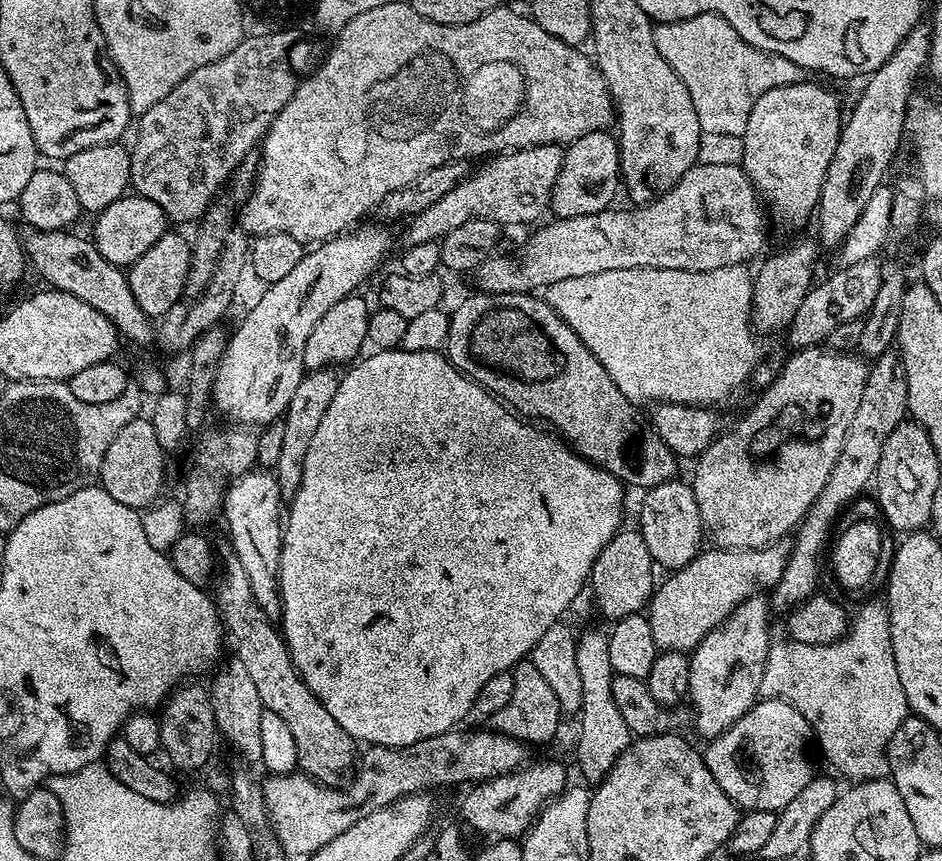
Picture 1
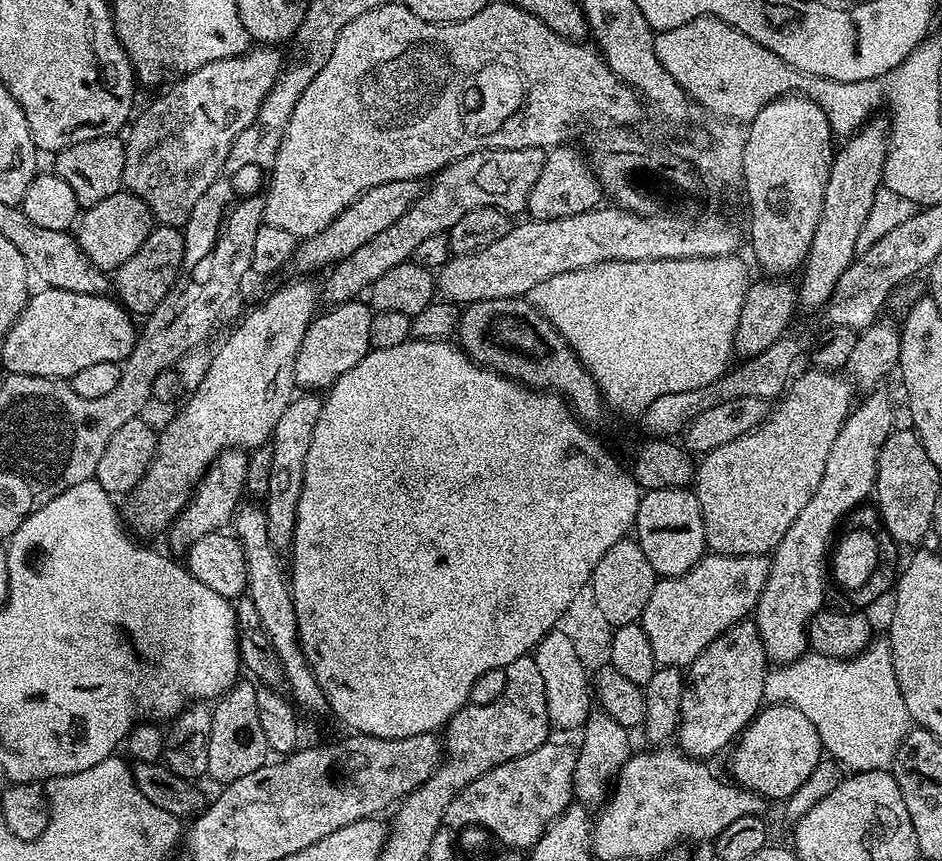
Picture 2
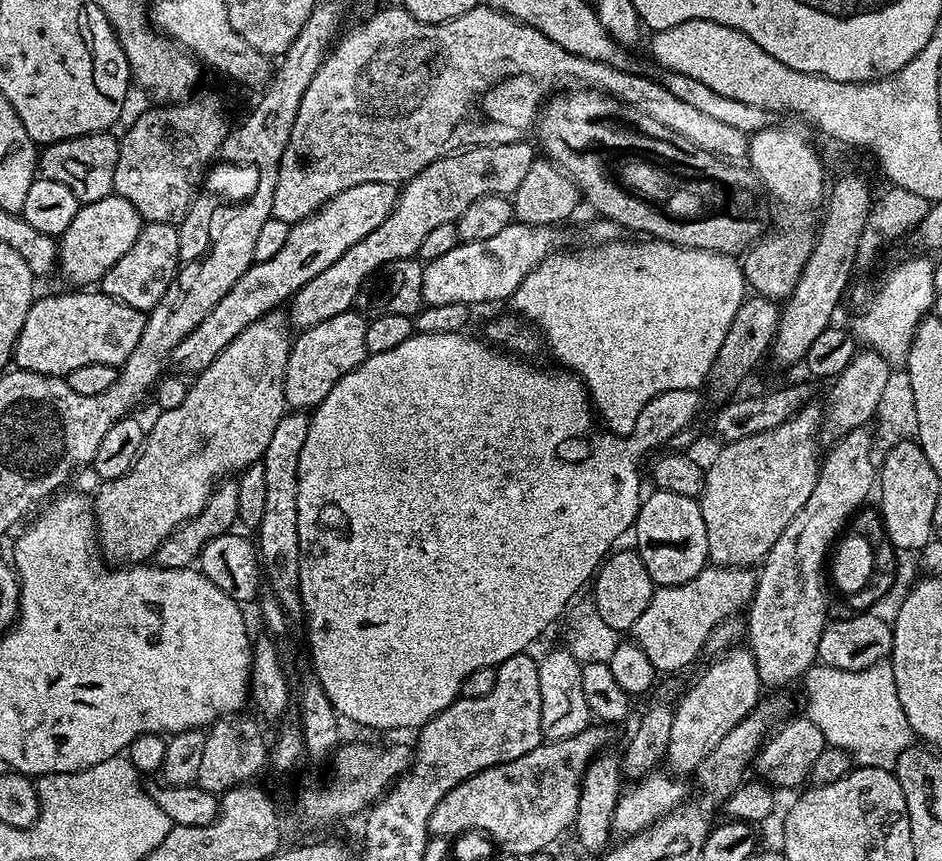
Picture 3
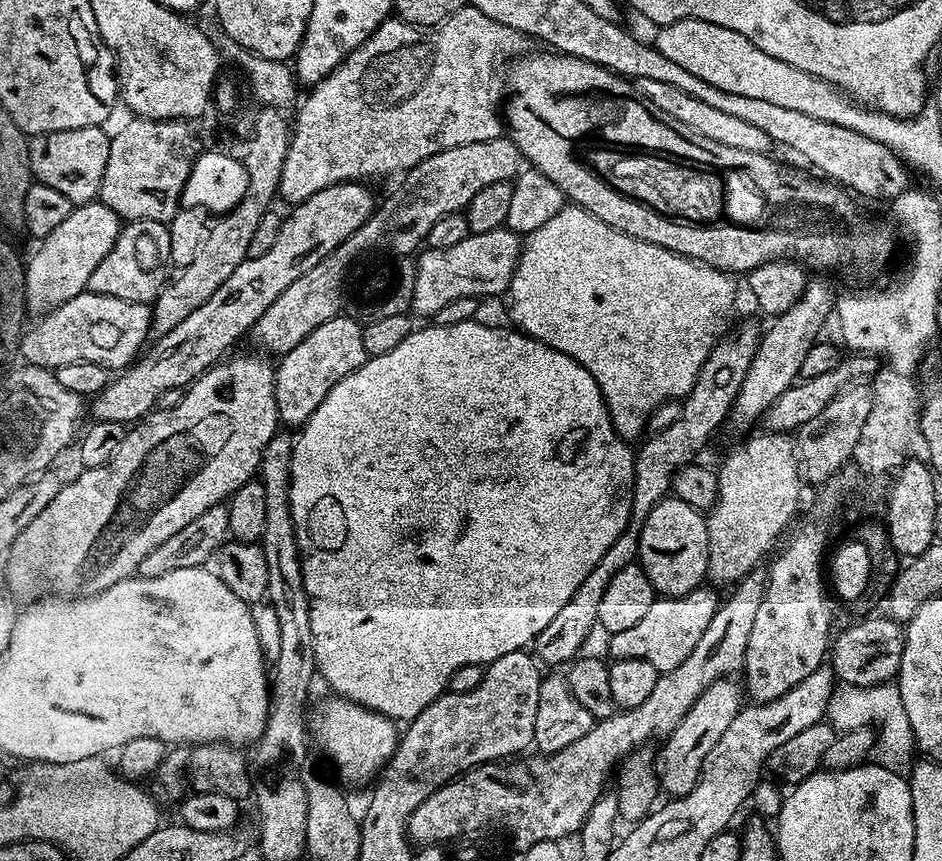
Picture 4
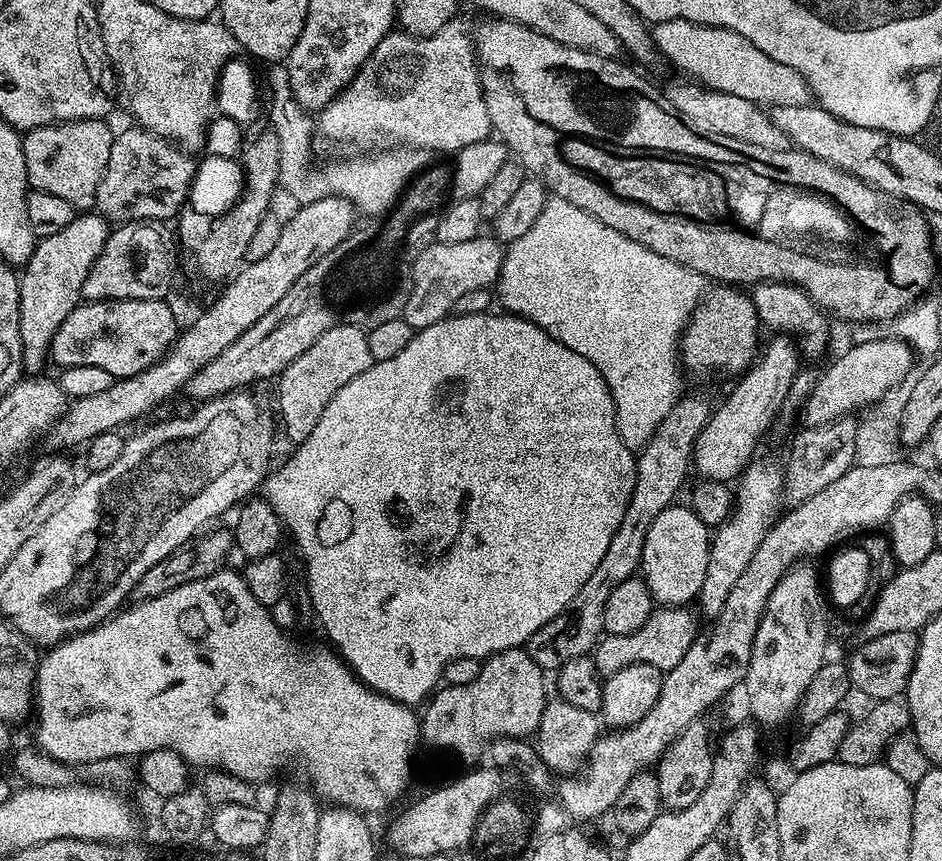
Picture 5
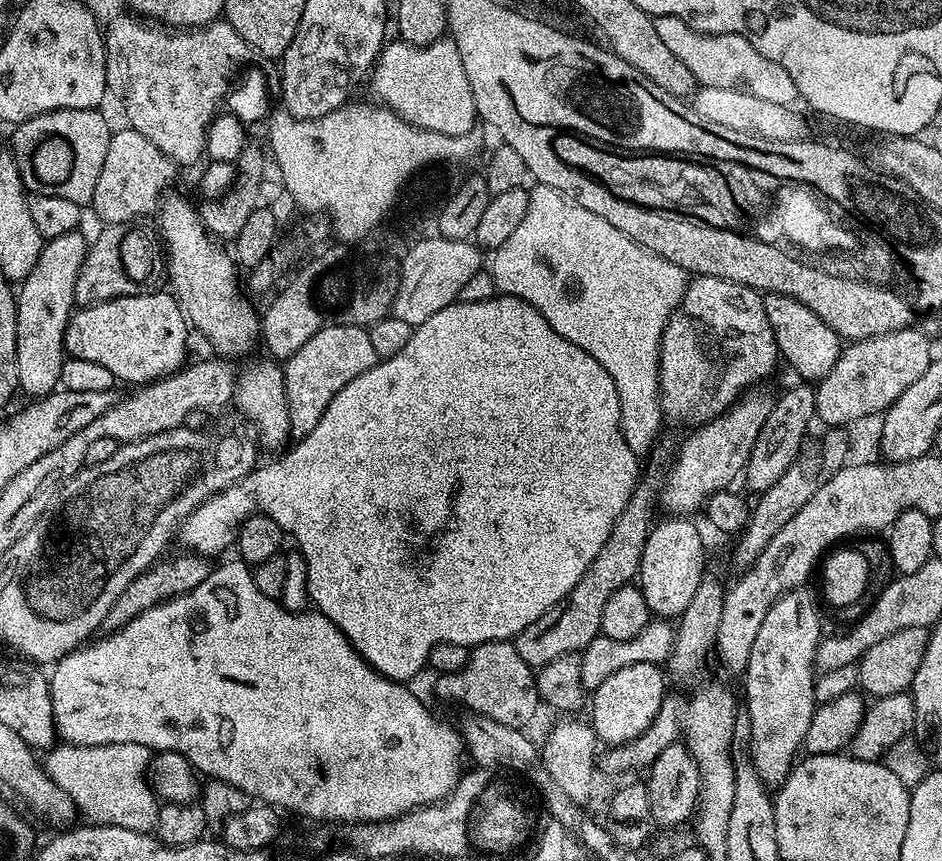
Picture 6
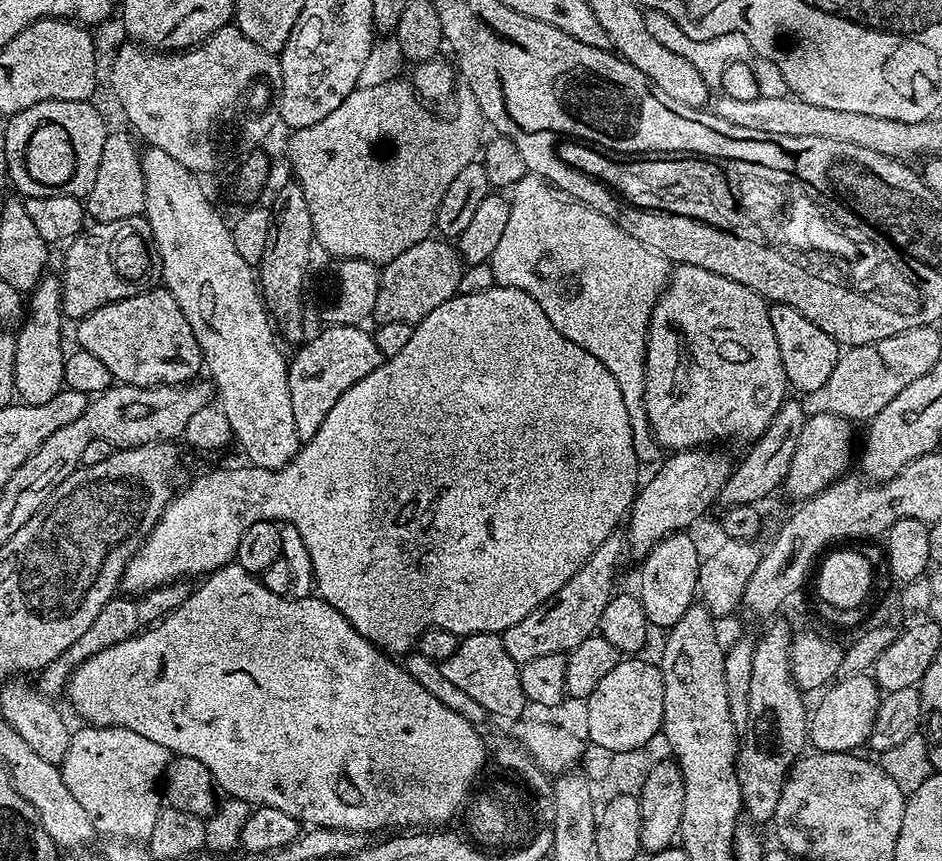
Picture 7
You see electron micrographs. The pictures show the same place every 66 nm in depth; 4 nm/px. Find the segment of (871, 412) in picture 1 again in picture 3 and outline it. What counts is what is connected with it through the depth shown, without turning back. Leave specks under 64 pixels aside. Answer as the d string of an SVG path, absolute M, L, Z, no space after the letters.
M867 427L856 428L852 432L839 437L832 449L827 449L826 455L820 464L820 473L816 479L814 490L810 490L810 498L790 518L790 526L778 534L778 542L770 546L758 568L756 577L756 593L752 596L751 604L747 605L748 628L746 624L746 647L751 652L758 678L761 685L780 688L791 680L799 681L809 668L818 660L818 638L822 634L824 625L829 623L828 600L824 597L824 584L820 575L825 575L826 561L830 556L830 549L834 541L841 535L840 527L847 525L850 518L854 517L859 509L865 507L868 495L873 495L874 485L878 480L878 468L872 464L874 455L874 436Z

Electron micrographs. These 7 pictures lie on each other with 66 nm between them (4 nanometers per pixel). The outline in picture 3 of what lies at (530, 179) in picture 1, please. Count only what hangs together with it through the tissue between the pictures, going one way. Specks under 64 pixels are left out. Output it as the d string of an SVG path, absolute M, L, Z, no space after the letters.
M519 140L509 144L487 144L477 148L466 148L430 162L430 166L426 166L421 172L414 174L414 178L405 180L399 189L396 205L390 218L386 218L386 222L382 222L382 226L378 226L378 230L370 230L370 234L366 234L366 238L362 238L354 246L350 246L350 250L346 250L346 254L342 254L342 258L338 258L338 262L333 262L326 270L322 270L322 274L318 274L318 278L310 278L310 282L306 282L306 286L302 286L292 297L290 301L292 309L287 309L286 312L291 327L303 330L310 326L318 326L318 322L326 322L326 318L334 318L334 314L349 311L355 305L352 303L355 302L360 287L367 282L368 276L374 275L379 268L384 268L387 264L388 267L395 265L397 260L413 259L419 253L426 234L430 234L430 230L434 230L438 226L456 224L460 215L466 210L466 206L470 206L470 202L483 196L511 197L515 194L522 183L522 178L526 178L526 174L529 173L532 161L538 156L537 149L535 147L532 149L530 145L531 143Z

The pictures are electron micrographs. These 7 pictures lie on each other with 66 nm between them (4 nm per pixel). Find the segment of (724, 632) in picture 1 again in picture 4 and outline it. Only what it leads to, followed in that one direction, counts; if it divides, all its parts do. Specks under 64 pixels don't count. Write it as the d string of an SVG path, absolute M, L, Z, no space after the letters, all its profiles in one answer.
M729 678L711 684L698 698L698 702L690 706L686 718L682 718L678 726L674 726L669 736L663 737L661 744L664 745L659 745L656 753L656 777L661 789L665 793L669 792L669 797L685 796L690 794L690 790L694 790L700 777L702 762L706 762L706 754L710 754L710 749L716 745L718 738L722 738L722 733L730 727L734 714L738 714L742 707L742 688L736 682Z

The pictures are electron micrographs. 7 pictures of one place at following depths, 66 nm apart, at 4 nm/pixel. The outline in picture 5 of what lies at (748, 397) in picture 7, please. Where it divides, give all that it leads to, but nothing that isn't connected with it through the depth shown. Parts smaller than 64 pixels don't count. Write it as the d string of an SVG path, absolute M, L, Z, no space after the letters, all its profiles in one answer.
M716 286L697 304L680 337L680 359L683 367L692 372L736 372L743 374L761 347L762 325L747 291L736 286Z

